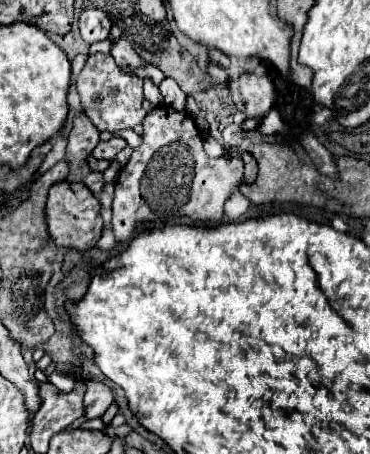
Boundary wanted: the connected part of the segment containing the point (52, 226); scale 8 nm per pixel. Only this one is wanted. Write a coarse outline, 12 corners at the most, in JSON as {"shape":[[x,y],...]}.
{"shape":[[82,183],[48,193],[58,247],[86,251],[102,235],[100,201]]}

